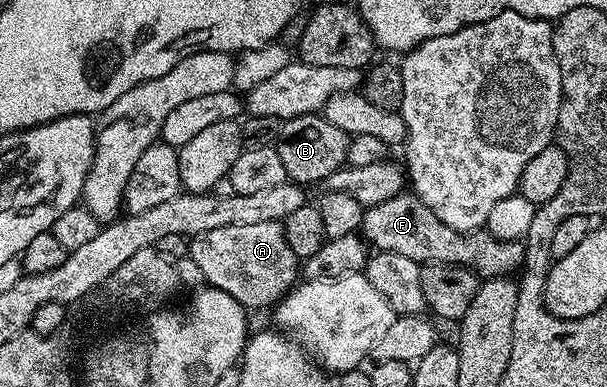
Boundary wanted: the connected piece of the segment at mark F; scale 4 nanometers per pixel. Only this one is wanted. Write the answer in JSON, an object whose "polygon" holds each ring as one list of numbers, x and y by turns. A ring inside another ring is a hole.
{"polygon":[[400,193,373,205,362,212,361,235,375,251,392,251,409,257,409,261,420,265,448,263,458,267,468,267,480,280,510,276,524,266,523,243,520,240,501,241,494,239,488,231,454,231,445,225,413,193],[516,270,516,271,515,271],[515,271,515,272,511,272]]}

